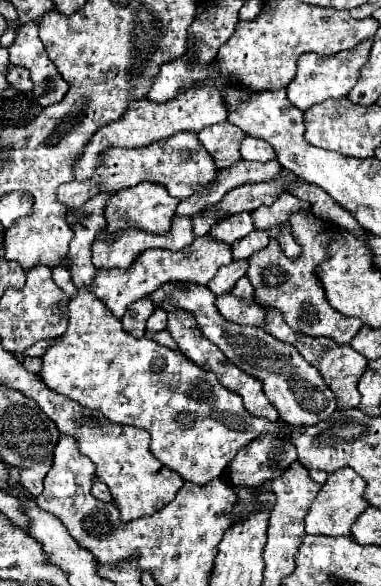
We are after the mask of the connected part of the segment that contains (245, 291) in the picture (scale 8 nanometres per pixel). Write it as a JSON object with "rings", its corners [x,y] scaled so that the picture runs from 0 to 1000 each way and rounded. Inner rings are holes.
{"rings":[[[640,471],[635,478],[625,478],[625,485],[609,491],[614,505],[630,505],[630,509],[656,509],[667,502],[667,491],[656,485],[656,478]]]}

